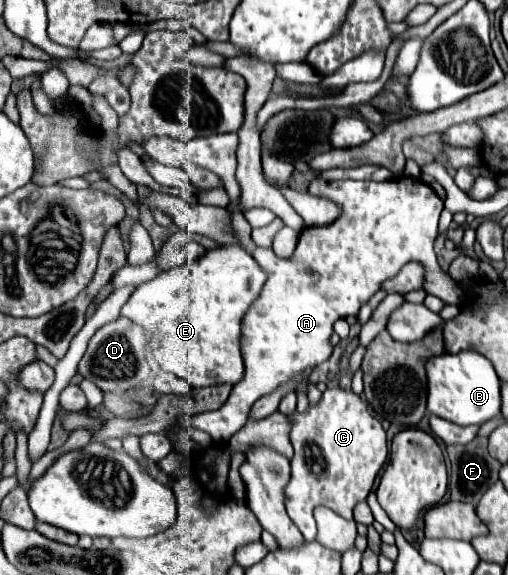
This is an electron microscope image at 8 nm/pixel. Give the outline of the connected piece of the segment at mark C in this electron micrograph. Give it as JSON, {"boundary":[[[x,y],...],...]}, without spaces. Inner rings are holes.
{"boundary":[[[328,388],[316,404],[310,404],[306,412],[294,410],[288,414],[288,420],[294,458],[290,460],[292,478],[284,490],[284,504],[306,542],[314,542],[318,534],[314,520],[316,506],[328,506],[338,510],[342,518],[354,520],[354,506],[366,500],[376,474],[386,462],[386,432],[368,404],[344,388]]]}

